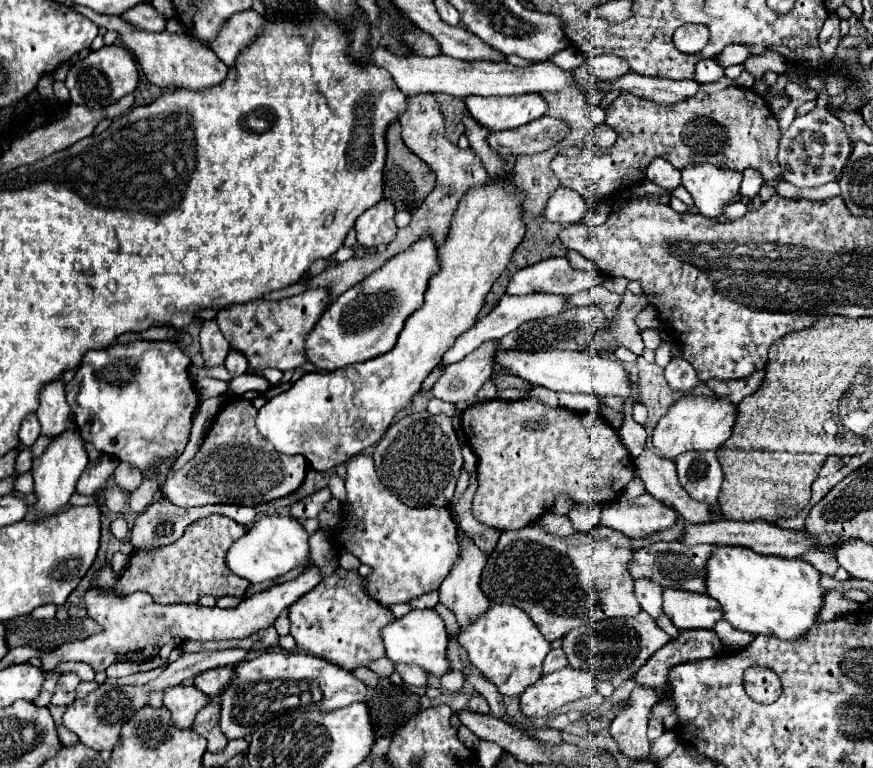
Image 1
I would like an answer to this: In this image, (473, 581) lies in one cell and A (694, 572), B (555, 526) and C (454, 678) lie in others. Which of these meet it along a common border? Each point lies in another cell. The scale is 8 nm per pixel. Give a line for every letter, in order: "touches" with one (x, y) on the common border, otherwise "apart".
A: apart
B: apart
C: apart

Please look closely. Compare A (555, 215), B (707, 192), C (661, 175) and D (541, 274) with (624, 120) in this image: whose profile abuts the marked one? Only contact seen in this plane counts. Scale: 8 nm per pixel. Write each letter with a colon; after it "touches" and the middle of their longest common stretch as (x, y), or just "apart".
A: touches (574, 190)
B: touches (713, 165)
C: touches (663, 159)
D: apart

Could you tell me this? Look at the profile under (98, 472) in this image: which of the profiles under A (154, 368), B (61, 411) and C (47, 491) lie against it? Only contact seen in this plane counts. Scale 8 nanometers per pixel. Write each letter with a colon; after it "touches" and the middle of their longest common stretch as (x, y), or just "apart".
A: touches (111, 455)
B: apart
C: touches (79, 476)

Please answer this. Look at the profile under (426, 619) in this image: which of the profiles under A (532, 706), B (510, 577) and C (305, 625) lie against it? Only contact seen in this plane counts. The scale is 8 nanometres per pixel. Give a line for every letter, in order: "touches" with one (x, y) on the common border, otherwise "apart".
A: apart
B: apart
C: touches (381, 636)

